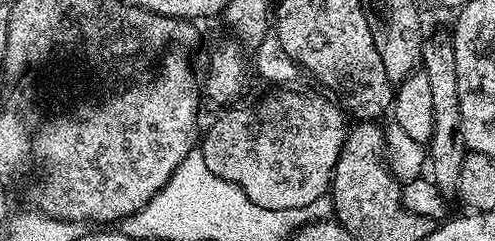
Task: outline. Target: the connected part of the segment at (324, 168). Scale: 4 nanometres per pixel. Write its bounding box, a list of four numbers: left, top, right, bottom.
[201,89,349,209]

